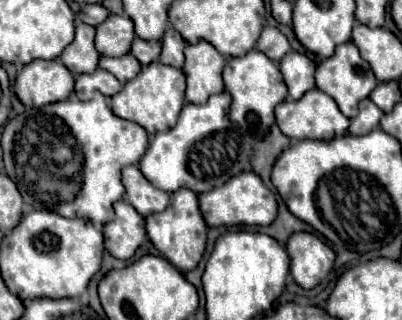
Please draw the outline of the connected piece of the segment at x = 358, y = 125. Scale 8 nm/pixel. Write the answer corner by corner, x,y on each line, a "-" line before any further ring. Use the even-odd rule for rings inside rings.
369,98
359,102
359,114
351,118
349,134
367,134
379,126
379,120
383,116
383,110
375,106

